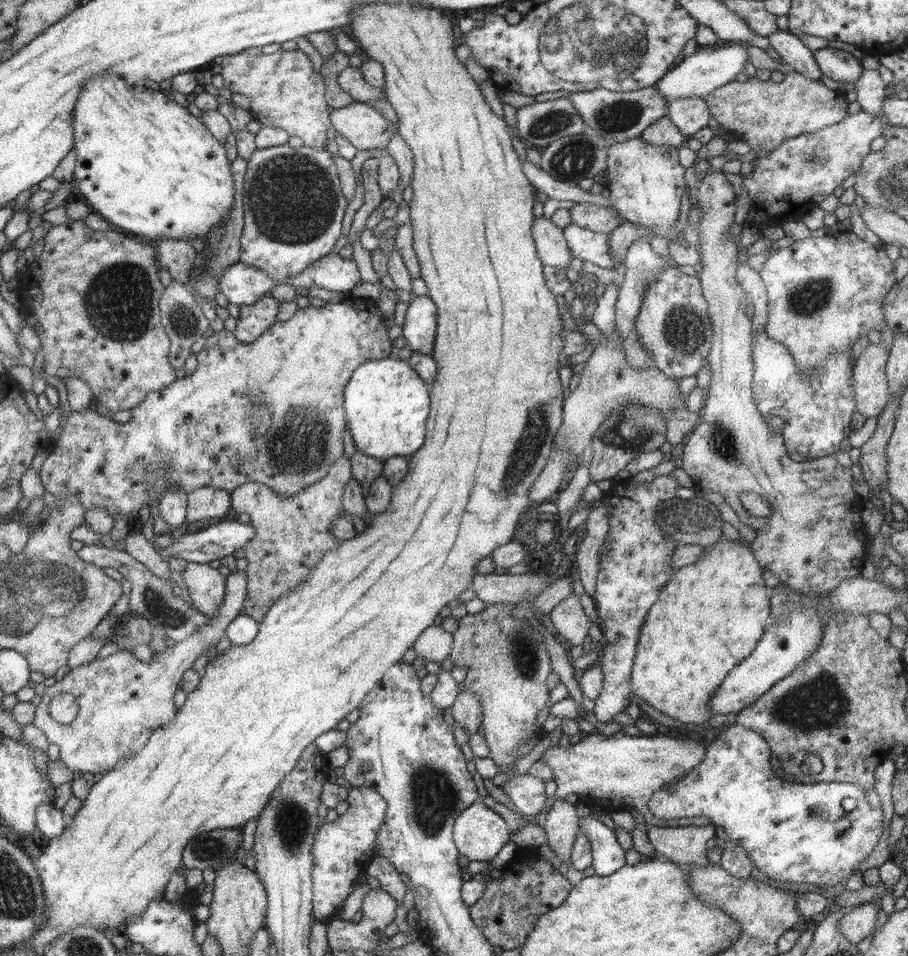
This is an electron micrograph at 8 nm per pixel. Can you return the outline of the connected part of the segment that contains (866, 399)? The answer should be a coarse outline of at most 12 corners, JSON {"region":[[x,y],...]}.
{"region":[[869,343],[855,362],[856,412],[879,416],[889,404],[890,353]]}

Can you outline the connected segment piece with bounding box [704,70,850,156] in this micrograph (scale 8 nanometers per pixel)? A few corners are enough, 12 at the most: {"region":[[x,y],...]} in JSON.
{"region":[[794,70],[729,81],[704,100],[769,153],[849,116],[843,91]]}

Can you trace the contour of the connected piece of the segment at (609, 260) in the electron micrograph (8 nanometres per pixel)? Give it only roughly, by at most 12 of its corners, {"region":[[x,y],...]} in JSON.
{"region":[[574,223],[563,233],[574,259],[617,269],[609,234]]}

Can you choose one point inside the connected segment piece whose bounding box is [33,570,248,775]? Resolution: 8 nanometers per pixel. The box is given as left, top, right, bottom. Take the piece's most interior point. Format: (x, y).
(122, 700)

